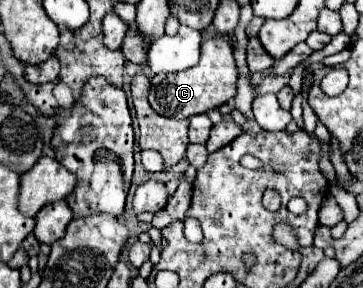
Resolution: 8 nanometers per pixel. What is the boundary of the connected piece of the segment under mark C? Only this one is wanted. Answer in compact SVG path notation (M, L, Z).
M212 37L202 43L198 65L194 65L182 73L154 75L148 101L150 101L152 109L162 117L190 119L192 115L206 113L206 111L216 109L216 107L228 103L230 99L234 99L236 81L238 81L238 67L234 61L234 49L232 49L230 41L224 37Z

